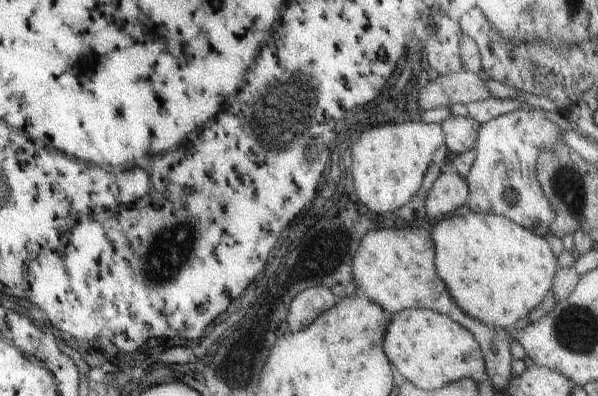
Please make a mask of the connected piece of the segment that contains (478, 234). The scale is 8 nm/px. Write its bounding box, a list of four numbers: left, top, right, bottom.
[429,214,558,328]

